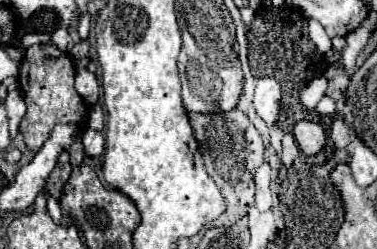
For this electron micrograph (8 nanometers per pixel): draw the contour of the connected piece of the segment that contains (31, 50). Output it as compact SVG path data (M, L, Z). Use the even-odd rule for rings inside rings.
M32 45L28 47L20 65L20 89L26 101L26 115L20 121L20 133L32 153L36 153L56 123L76 123L80 129L88 121L88 105L74 89L74 65L68 53L56 49L56 45Z

